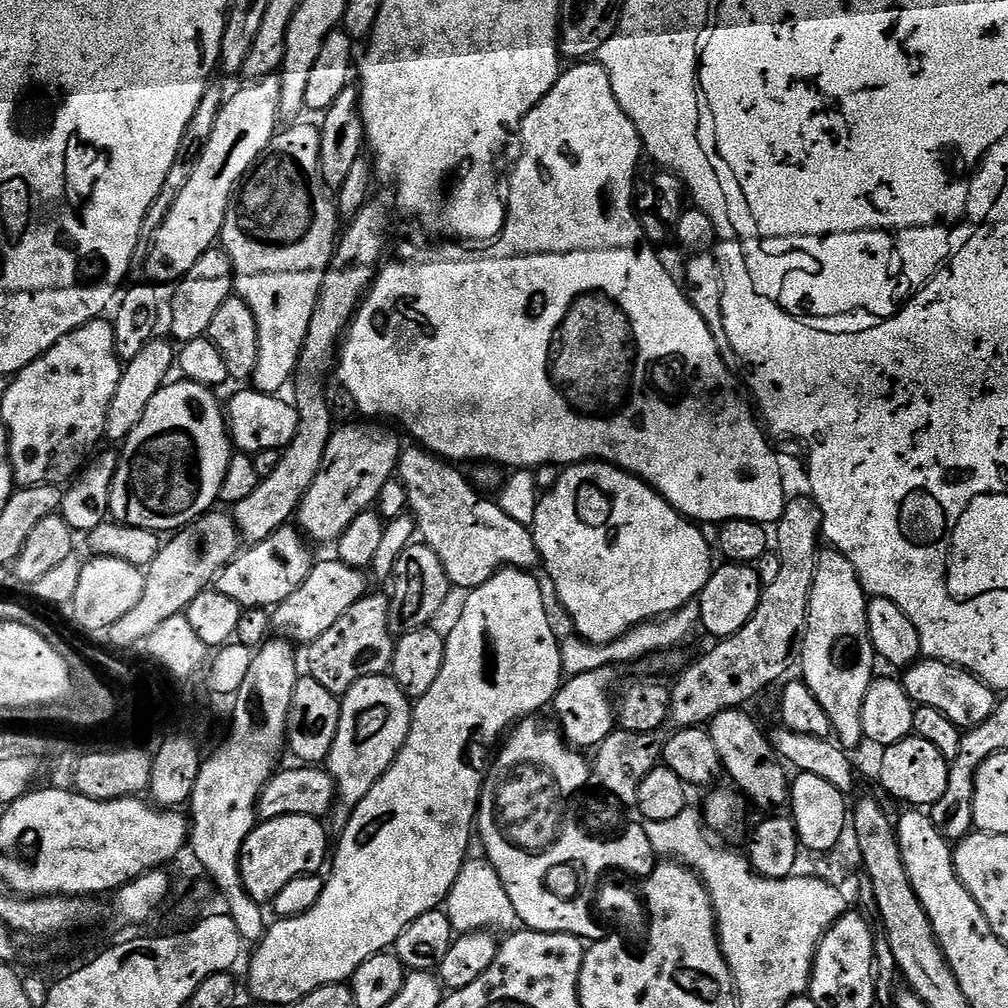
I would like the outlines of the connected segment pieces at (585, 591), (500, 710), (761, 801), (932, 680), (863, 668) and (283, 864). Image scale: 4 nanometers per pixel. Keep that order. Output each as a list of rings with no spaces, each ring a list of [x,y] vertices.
[[[585,462],[583,464],[574,464],[563,469],[564,472],[560,477],[556,480],[556,485],[553,486],[552,489],[547,493],[546,491],[541,495],[540,501],[538,502],[538,506],[534,510],[534,522],[530,526],[530,531],[532,533],[532,537],[534,538],[534,542],[536,543],[536,549],[538,550],[538,554],[540,555],[539,563],[544,564],[544,568],[548,571],[548,576],[552,579],[552,588],[556,591],[556,596],[560,599],[560,604],[562,607],[568,611],[568,616],[572,619],[572,624],[574,627],[575,635],[579,636],[582,640],[589,640],[592,644],[609,644],[610,642],[614,642],[615,640],[620,639],[620,637],[626,635],[630,629],[634,626],[638,626],[639,624],[647,624],[649,622],[655,621],[657,618],[667,618],[672,615],[673,612],[676,612],[680,608],[686,607],[687,604],[693,603],[699,597],[700,591],[704,589],[706,586],[706,582],[709,578],[712,577],[712,573],[714,571],[714,563],[712,564],[712,552],[714,556],[714,548],[710,543],[709,537],[708,540],[703,536],[702,533],[699,532],[697,525],[695,523],[689,522],[685,517],[681,516],[676,509],[672,508],[670,505],[665,502],[665,500],[660,497],[653,488],[649,486],[649,484],[645,484],[644,481],[637,478],[637,476],[632,475],[631,472],[626,472],[622,468],[617,468],[615,464],[606,464],[603,462]]]
[[[502,568],[499,572],[495,572],[480,588],[473,588],[465,595],[468,597],[464,600],[464,609],[461,610],[456,625],[446,632],[444,661],[442,670],[438,670],[438,679],[434,681],[434,686],[430,686],[430,690],[426,690],[426,694],[422,694],[415,701],[412,709],[412,725],[402,750],[396,755],[391,766],[384,771],[382,778],[378,778],[378,782],[374,782],[370,794],[366,794],[366,798],[362,798],[362,802],[358,802],[358,806],[352,811],[350,822],[339,833],[340,841],[337,844],[335,841],[334,855],[330,860],[332,873],[327,873],[324,889],[318,902],[314,902],[314,906],[310,906],[310,910],[306,910],[306,914],[277,919],[275,921],[277,924],[269,923],[264,936],[255,945],[256,953],[253,954],[252,961],[248,964],[248,988],[252,991],[254,999],[261,1000],[264,1004],[294,1006],[299,1000],[306,998],[306,994],[310,994],[322,986],[351,981],[358,966],[362,966],[362,962],[366,962],[371,956],[389,951],[402,934],[402,930],[406,930],[406,926],[410,926],[410,922],[414,922],[414,918],[422,918],[422,914],[437,911],[447,901],[464,861],[470,856],[468,843],[474,840],[476,805],[480,802],[480,792],[483,789],[485,775],[490,765],[488,748],[495,749],[501,743],[505,733],[526,717],[543,713],[543,708],[547,709],[551,705],[552,699],[555,698],[564,676],[562,654],[560,653],[561,641],[556,640],[556,632],[552,629],[552,620],[548,617],[548,608],[544,605],[544,592],[532,575],[531,571],[523,568]]]
[[[731,708],[722,714],[718,714],[710,721],[710,731],[712,741],[714,742],[714,750],[718,750],[718,758],[720,759],[723,771],[729,776],[735,787],[739,789],[745,797],[749,796],[754,803],[760,808],[772,808],[768,810],[784,810],[790,804],[790,776],[787,776],[785,765],[782,763],[776,751],[772,748],[771,739],[756,725],[756,720],[752,716],[747,716],[747,711],[739,708]]]
[[[921,659],[903,673],[902,683],[913,705],[930,706],[942,710],[950,722],[962,730],[967,730],[986,722],[994,714],[998,703],[997,693],[986,682],[982,682],[973,672],[956,668],[952,664],[943,664],[940,660]]]
[[[835,550],[821,551],[816,557],[816,573],[814,574],[814,586],[810,590],[810,606],[808,607],[808,625],[804,635],[804,645],[800,648],[798,668],[801,668],[802,679],[806,686],[818,698],[822,710],[826,710],[826,718],[832,723],[832,736],[838,741],[841,748],[853,750],[859,744],[865,743],[862,730],[862,706],[866,702],[866,690],[870,690],[874,679],[878,657],[872,648],[868,623],[866,622],[866,610],[869,597],[860,584],[858,574],[854,566]]]
[[[283,816],[253,828],[240,851],[240,877],[257,904],[267,905],[294,878],[319,873],[323,864],[325,867],[330,856],[329,829],[320,824],[323,823],[314,816]]]

